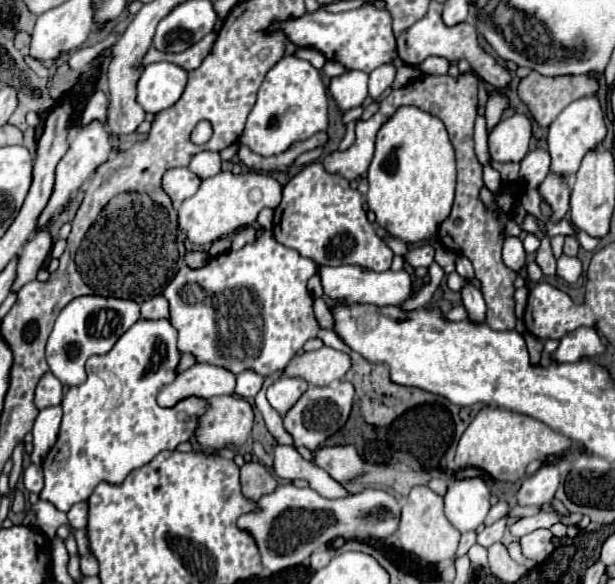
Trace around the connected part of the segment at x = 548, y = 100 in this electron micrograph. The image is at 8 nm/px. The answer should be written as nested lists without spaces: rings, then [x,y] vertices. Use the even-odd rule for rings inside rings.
[[[531,71],[519,83],[519,97],[541,127],[549,127],[555,117],[575,99],[597,93],[595,77],[543,77]]]

